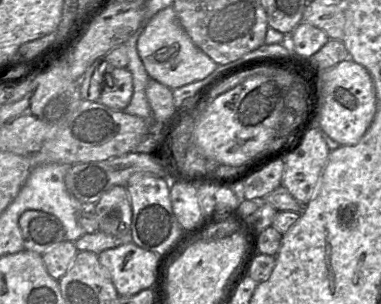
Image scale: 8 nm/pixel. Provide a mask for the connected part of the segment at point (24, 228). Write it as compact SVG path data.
M44 211L23 212L19 218L19 228L24 249L40 255L65 240L65 230L61 221Z

